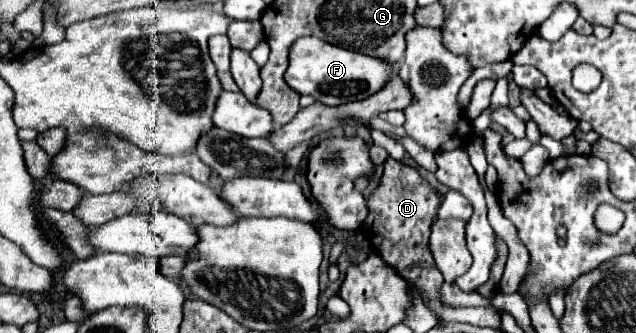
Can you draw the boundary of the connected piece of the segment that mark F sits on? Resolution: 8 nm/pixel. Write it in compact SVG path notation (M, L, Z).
M303 36L293 42L289 50L289 68L285 82L297 90L299 96L313 96L317 102L327 106L341 106L355 100L365 100L375 94L393 74L393 68L377 58L357 54L313 36Z

